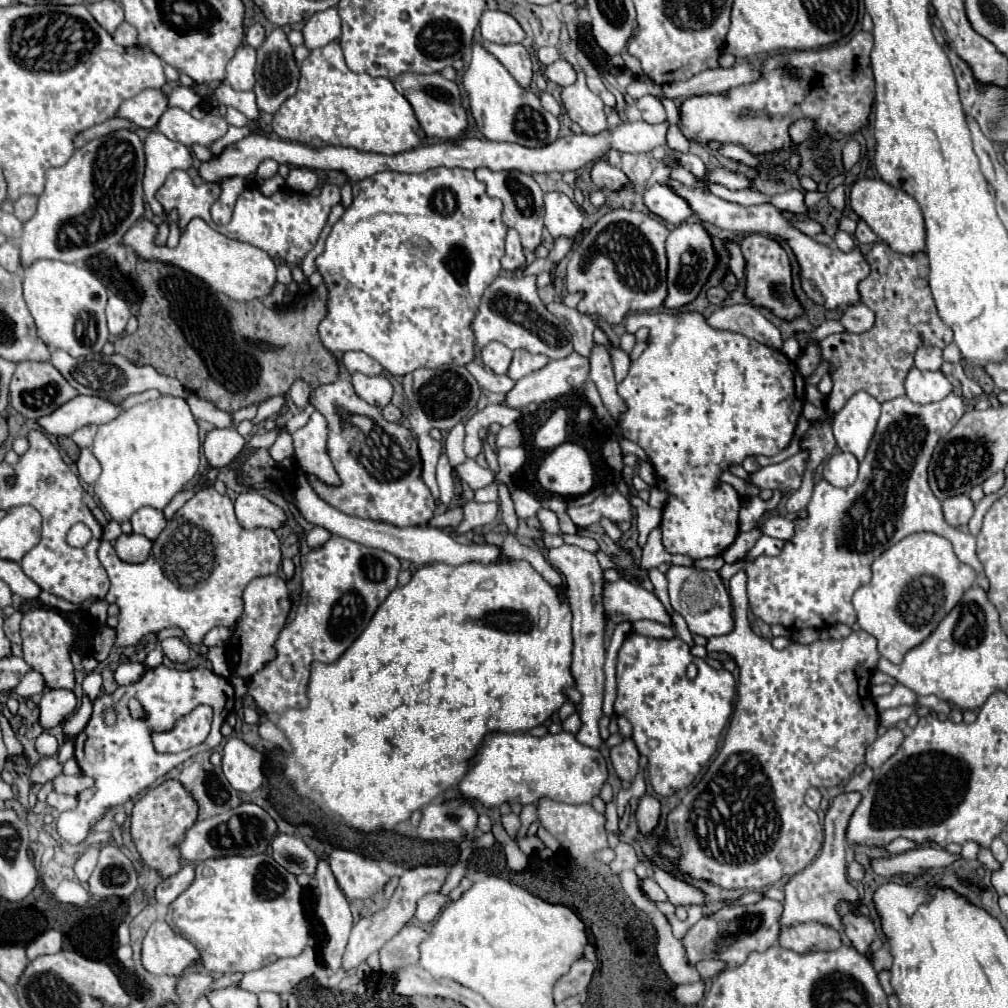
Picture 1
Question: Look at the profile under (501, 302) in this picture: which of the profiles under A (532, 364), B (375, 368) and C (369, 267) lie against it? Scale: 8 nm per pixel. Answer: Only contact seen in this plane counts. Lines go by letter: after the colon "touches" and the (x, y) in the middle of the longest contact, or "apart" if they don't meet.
A: touches (533, 353)
B: apart
C: touches (476, 312)

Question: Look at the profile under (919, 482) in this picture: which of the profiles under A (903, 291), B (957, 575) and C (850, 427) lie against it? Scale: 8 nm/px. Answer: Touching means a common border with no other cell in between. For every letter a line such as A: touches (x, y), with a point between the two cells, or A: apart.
A: touches (893, 397)
B: touches (899, 541)
C: touches (874, 431)

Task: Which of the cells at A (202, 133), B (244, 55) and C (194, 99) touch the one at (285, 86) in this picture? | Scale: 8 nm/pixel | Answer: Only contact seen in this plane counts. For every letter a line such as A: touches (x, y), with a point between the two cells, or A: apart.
A: apart
B: touches (254, 70)
C: apart

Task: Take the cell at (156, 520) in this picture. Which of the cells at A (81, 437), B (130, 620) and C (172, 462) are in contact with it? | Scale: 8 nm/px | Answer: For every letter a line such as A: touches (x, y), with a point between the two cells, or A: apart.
A: apart
B: touches (161, 531)
C: touches (143, 507)

